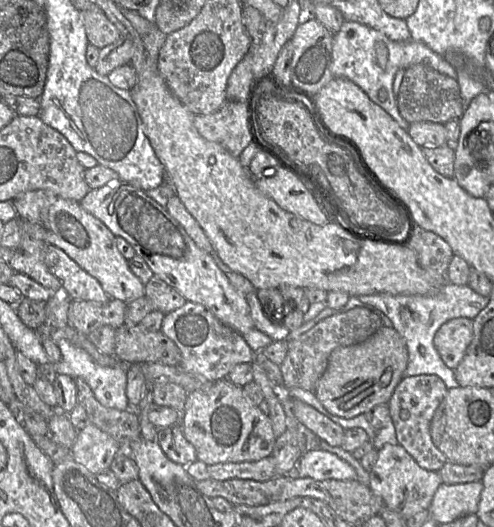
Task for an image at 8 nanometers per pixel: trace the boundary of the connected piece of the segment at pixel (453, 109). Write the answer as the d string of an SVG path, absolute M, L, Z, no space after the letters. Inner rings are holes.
M415 64L405 70L396 103L400 115L410 124L415 122L445 124L450 120L460 119L465 111L457 79L425 64Z

